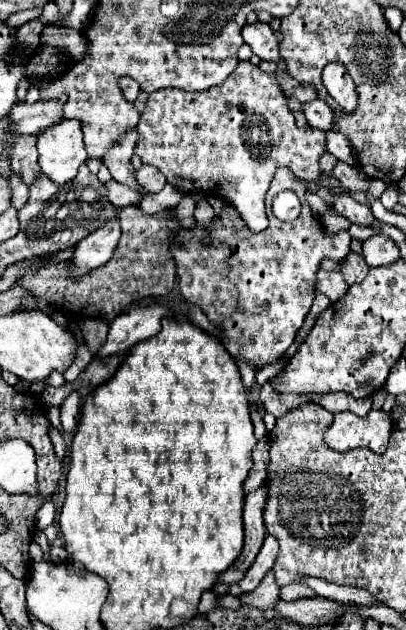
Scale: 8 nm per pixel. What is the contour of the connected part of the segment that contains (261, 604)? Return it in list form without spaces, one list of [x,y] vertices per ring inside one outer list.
[[[269,573],[253,593],[245,593],[239,599],[243,601],[243,604],[253,605],[261,611],[267,611],[267,609],[275,607],[275,603],[279,601],[279,587],[275,583],[273,573]]]

